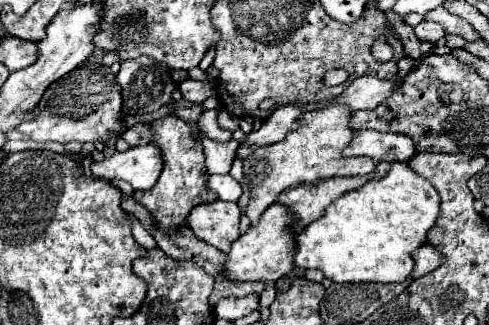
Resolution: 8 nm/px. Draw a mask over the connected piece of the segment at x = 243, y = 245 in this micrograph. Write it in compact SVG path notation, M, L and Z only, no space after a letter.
M273 203L267 207L267 211L261 215L259 223L255 227L249 227L249 231L245 235L241 235L233 245L231 251L227 253L227 261L223 263L223 271L221 277L233 283L243 283L243 281L267 281L263 299L259 301L259 309L269 309L269 305L275 299L275 281L285 277L291 269L293 269L293 251L295 251L295 239L291 237L291 229L289 229L289 221L291 217L287 215L287 209L283 209L279 203Z

